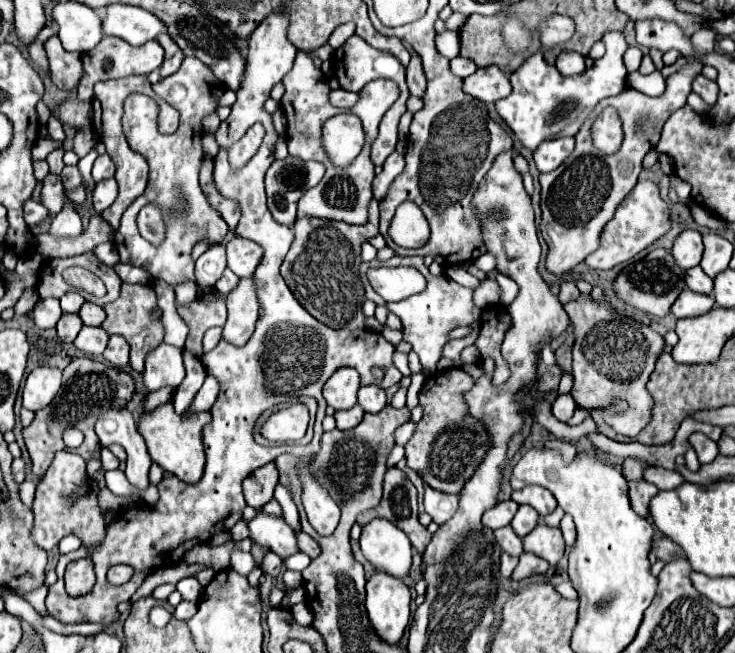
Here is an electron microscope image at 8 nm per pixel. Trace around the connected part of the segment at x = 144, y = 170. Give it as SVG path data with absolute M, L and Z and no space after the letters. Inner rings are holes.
M132 75L132 77L124 77L124 79L114 79L114 81L100 81L94 85L94 99L100 101L102 105L102 129L100 129L100 141L106 145L106 151L108 155L112 157L114 165L116 165L116 181L118 181L118 187L120 187L120 193L116 197L116 203L112 203L112 207L108 207L102 217L116 229L120 225L120 217L122 213L128 209L128 205L140 197L146 189L146 183L148 183L148 163L142 159L140 153L132 151L126 137L124 137L124 131L122 131L122 115L124 115L124 101L128 95L132 93L144 93L144 95L150 95L154 97L156 93L152 91L152 85L148 81L148 77L144 75Z

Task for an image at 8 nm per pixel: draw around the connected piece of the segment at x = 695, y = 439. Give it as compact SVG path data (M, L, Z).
M692 433L690 435L690 443L692 443L694 451L698 453L700 463L712 463L718 457L718 445L712 439L708 439L706 435Z

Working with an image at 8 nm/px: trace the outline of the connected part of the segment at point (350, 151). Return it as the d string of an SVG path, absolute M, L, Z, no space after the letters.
M338 114L324 123L322 133L324 149L330 153L332 163L344 167L356 159L364 147L364 131L361 120L354 114Z

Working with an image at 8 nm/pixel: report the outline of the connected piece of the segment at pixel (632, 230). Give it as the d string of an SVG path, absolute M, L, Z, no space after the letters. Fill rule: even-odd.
M638 181L636 187L618 205L614 219L610 219L608 225L604 227L600 235L600 247L592 255L588 255L584 263L592 269L612 269L614 265L620 265L638 255L640 251L644 251L646 247L650 247L656 239L666 235L670 227L672 227L670 207L660 197L658 185L654 185L652 181Z

